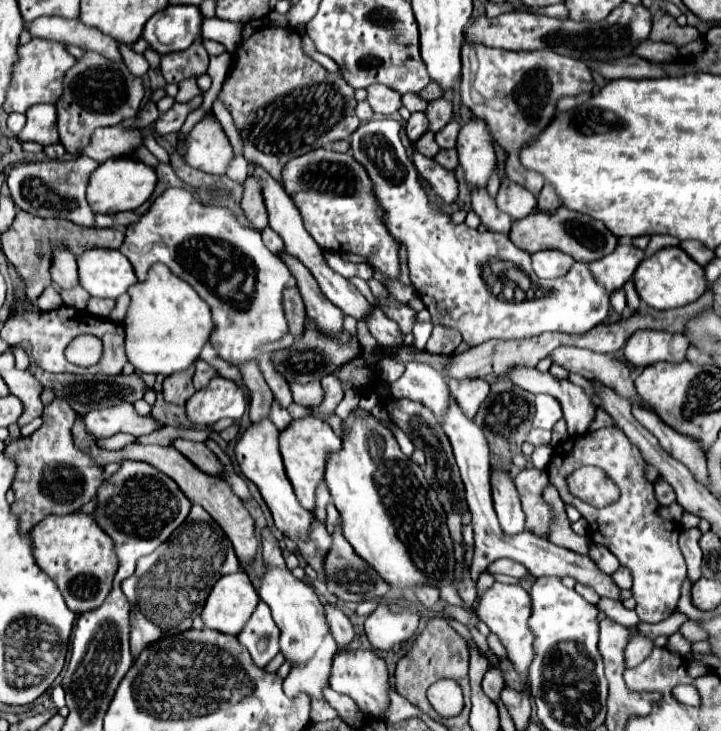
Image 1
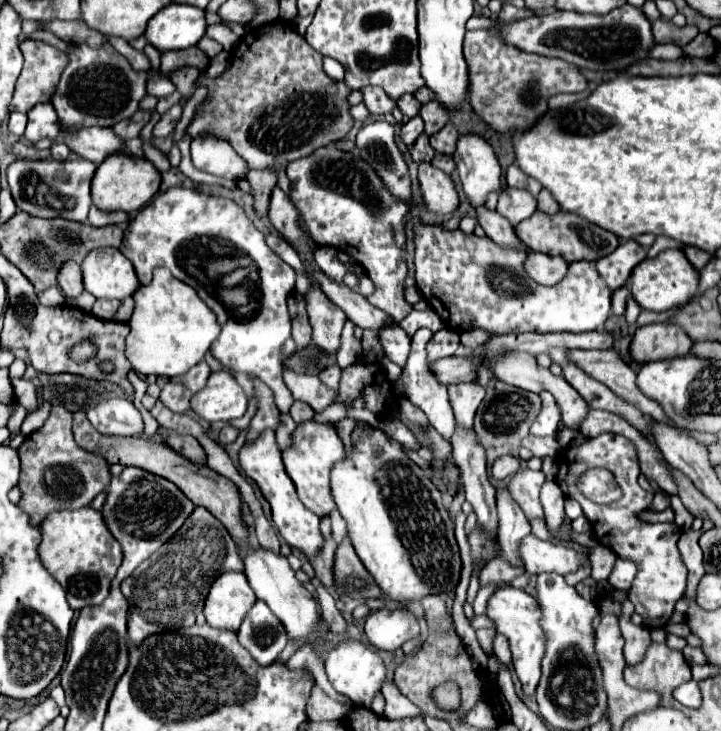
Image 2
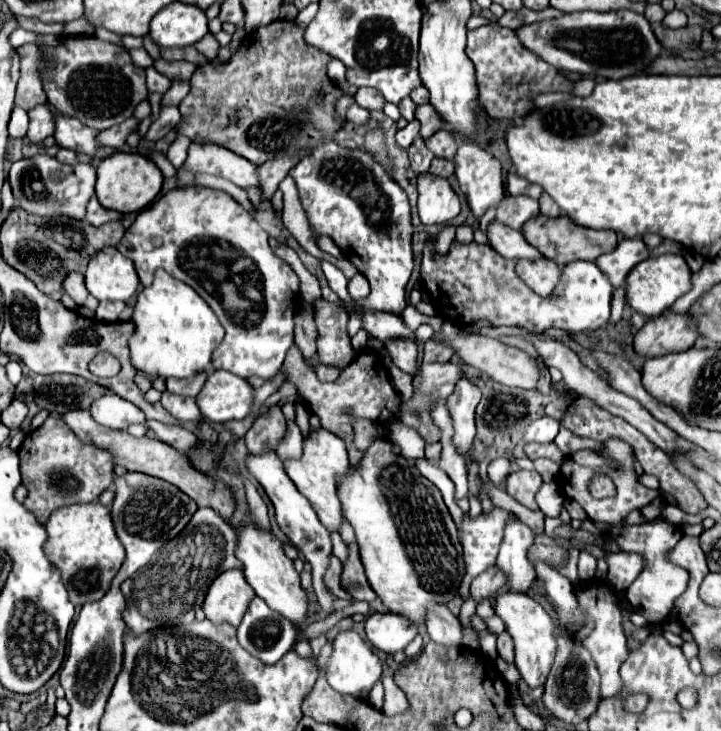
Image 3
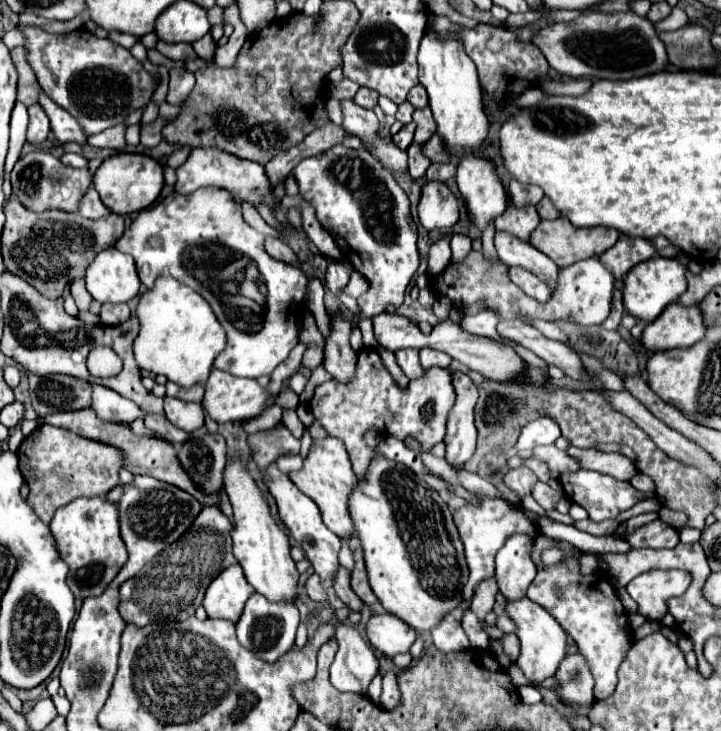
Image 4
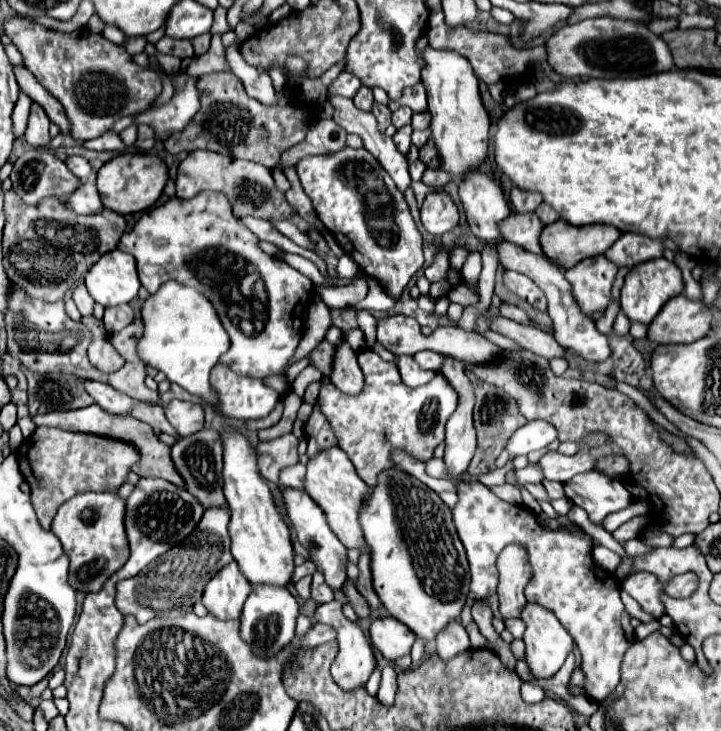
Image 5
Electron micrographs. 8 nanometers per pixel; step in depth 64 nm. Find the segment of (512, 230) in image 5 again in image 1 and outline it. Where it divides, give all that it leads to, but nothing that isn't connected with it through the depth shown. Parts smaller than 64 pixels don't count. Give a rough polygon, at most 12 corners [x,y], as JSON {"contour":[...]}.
{"contour":[[508,176],[500,182],[496,204],[512,220],[536,210],[536,198]]}

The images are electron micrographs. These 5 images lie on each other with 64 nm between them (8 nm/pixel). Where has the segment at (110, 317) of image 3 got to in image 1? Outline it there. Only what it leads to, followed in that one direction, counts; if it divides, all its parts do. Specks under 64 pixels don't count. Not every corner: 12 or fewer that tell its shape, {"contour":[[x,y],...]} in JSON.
{"contour":[[88,298],[86,310],[100,318],[108,318],[114,300]]}

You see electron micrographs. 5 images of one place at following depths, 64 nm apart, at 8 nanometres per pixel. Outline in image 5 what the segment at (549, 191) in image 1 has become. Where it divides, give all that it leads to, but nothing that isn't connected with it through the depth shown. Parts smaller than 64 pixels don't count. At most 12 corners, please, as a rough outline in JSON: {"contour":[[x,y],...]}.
{"contour":[[542,202],[536,208],[538,218],[542,224],[552,224],[560,216],[558,212]]}

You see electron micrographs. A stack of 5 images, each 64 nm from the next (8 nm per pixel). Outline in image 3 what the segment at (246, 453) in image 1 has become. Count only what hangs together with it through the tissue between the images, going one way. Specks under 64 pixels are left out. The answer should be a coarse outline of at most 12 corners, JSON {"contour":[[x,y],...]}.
{"contour":[[276,452],[248,454],[246,468],[274,504],[276,522],[312,564],[318,604],[334,612],[322,582],[328,530],[284,472]]}

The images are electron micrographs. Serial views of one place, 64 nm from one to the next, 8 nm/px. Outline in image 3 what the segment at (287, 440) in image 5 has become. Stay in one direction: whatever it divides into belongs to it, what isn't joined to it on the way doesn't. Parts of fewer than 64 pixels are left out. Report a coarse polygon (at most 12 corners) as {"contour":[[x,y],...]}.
{"contour":[[280,406],[258,416],[244,440],[252,454],[276,448],[286,432]]}

